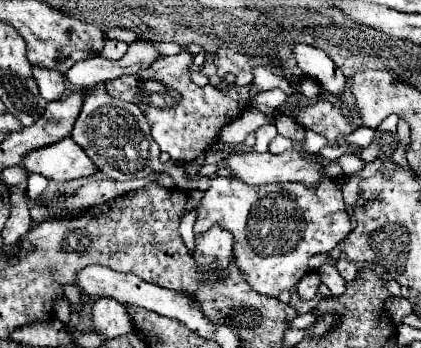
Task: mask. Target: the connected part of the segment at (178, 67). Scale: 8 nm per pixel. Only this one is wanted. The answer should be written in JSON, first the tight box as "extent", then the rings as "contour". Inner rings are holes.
{"extent":[105,52,251,162],"contour":[[[181,52],[177,56],[157,58],[157,62],[153,62],[153,66],[147,70],[149,74],[153,74],[153,78],[121,76],[121,78],[115,78],[115,80],[105,84],[109,94],[113,94],[113,98],[121,98],[123,102],[133,102],[145,114],[145,118],[149,122],[149,128],[151,128],[153,140],[159,144],[161,152],[167,152],[175,162],[193,162],[199,156],[203,156],[205,150],[217,140],[219,132],[229,122],[239,118],[247,110],[247,106],[251,102],[251,86],[215,88],[215,86],[207,84],[205,88],[201,88],[201,86],[193,84],[193,80],[191,80],[191,66],[193,66],[193,56],[189,52]]]}

